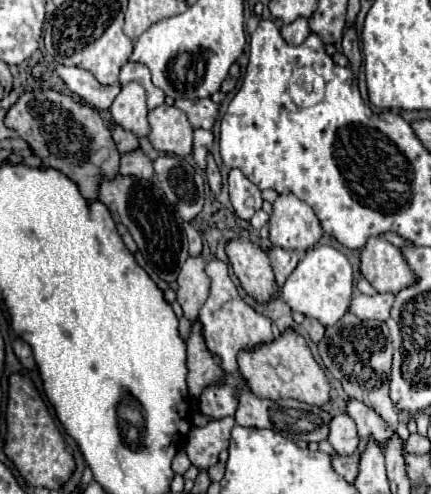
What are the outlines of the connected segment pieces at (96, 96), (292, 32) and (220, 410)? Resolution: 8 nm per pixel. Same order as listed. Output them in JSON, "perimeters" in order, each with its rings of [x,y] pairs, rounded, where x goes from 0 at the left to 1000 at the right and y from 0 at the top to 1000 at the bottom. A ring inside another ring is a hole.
{"perimeters":[[[[137,130],[128,134],[128,142],[169,190],[179,190],[197,211],[225,223],[248,223],[281,182],[276,170],[262,170],[262,174],[230,170],[211,146],[188,142],[188,138],[160,138],[160,134]]],[[[689,36],[675,49],[657,49],[652,53],[652,73],[671,85],[671,89],[698,89],[712,73],[717,73],[717,53],[712,53],[712,36]]],[[[531,757],[522,765],[522,777],[513,781],[485,781],[471,789],[462,806],[462,826],[485,846],[522,846],[541,842],[550,830],[550,806],[545,785],[564,781],[564,765],[550,757]]]]}

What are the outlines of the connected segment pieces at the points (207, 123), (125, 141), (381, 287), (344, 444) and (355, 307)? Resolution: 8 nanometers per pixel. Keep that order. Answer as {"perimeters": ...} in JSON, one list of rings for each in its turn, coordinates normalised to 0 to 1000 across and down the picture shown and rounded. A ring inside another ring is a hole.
{"perimeters":[[[[490,198],[406,202],[406,215],[434,231],[448,259],[476,259],[476,263],[494,259],[499,239],[503,239],[503,223],[508,223],[508,215]]],[[[262,247],[262,287],[267,287],[267,296],[281,312],[290,304],[313,304],[323,296],[318,279],[304,267],[295,267],[290,259],[281,259],[276,251],[267,251],[267,247]]],[[[861,478],[838,506],[838,555],[875,591],[921,591],[958,575],[958,551],[930,522],[930,506],[884,478]]],[[[782,838],[768,846],[763,854],[763,883],[759,895],[787,915],[787,919],[819,919],[819,911],[828,907],[828,870],[824,870],[824,854],[805,842],[805,838]]],[[[824,595],[810,615],[810,632],[838,648],[893,652],[903,644],[907,615],[912,615],[912,595],[870,595],[870,599]]]]}

